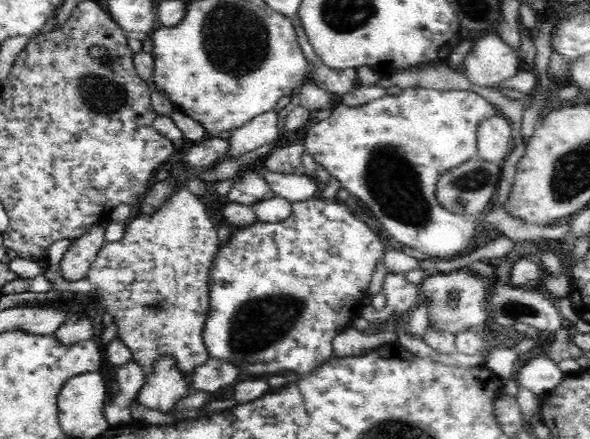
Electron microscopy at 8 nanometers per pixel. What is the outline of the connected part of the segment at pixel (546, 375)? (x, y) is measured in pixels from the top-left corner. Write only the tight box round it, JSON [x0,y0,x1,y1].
[513,352,565,397]

